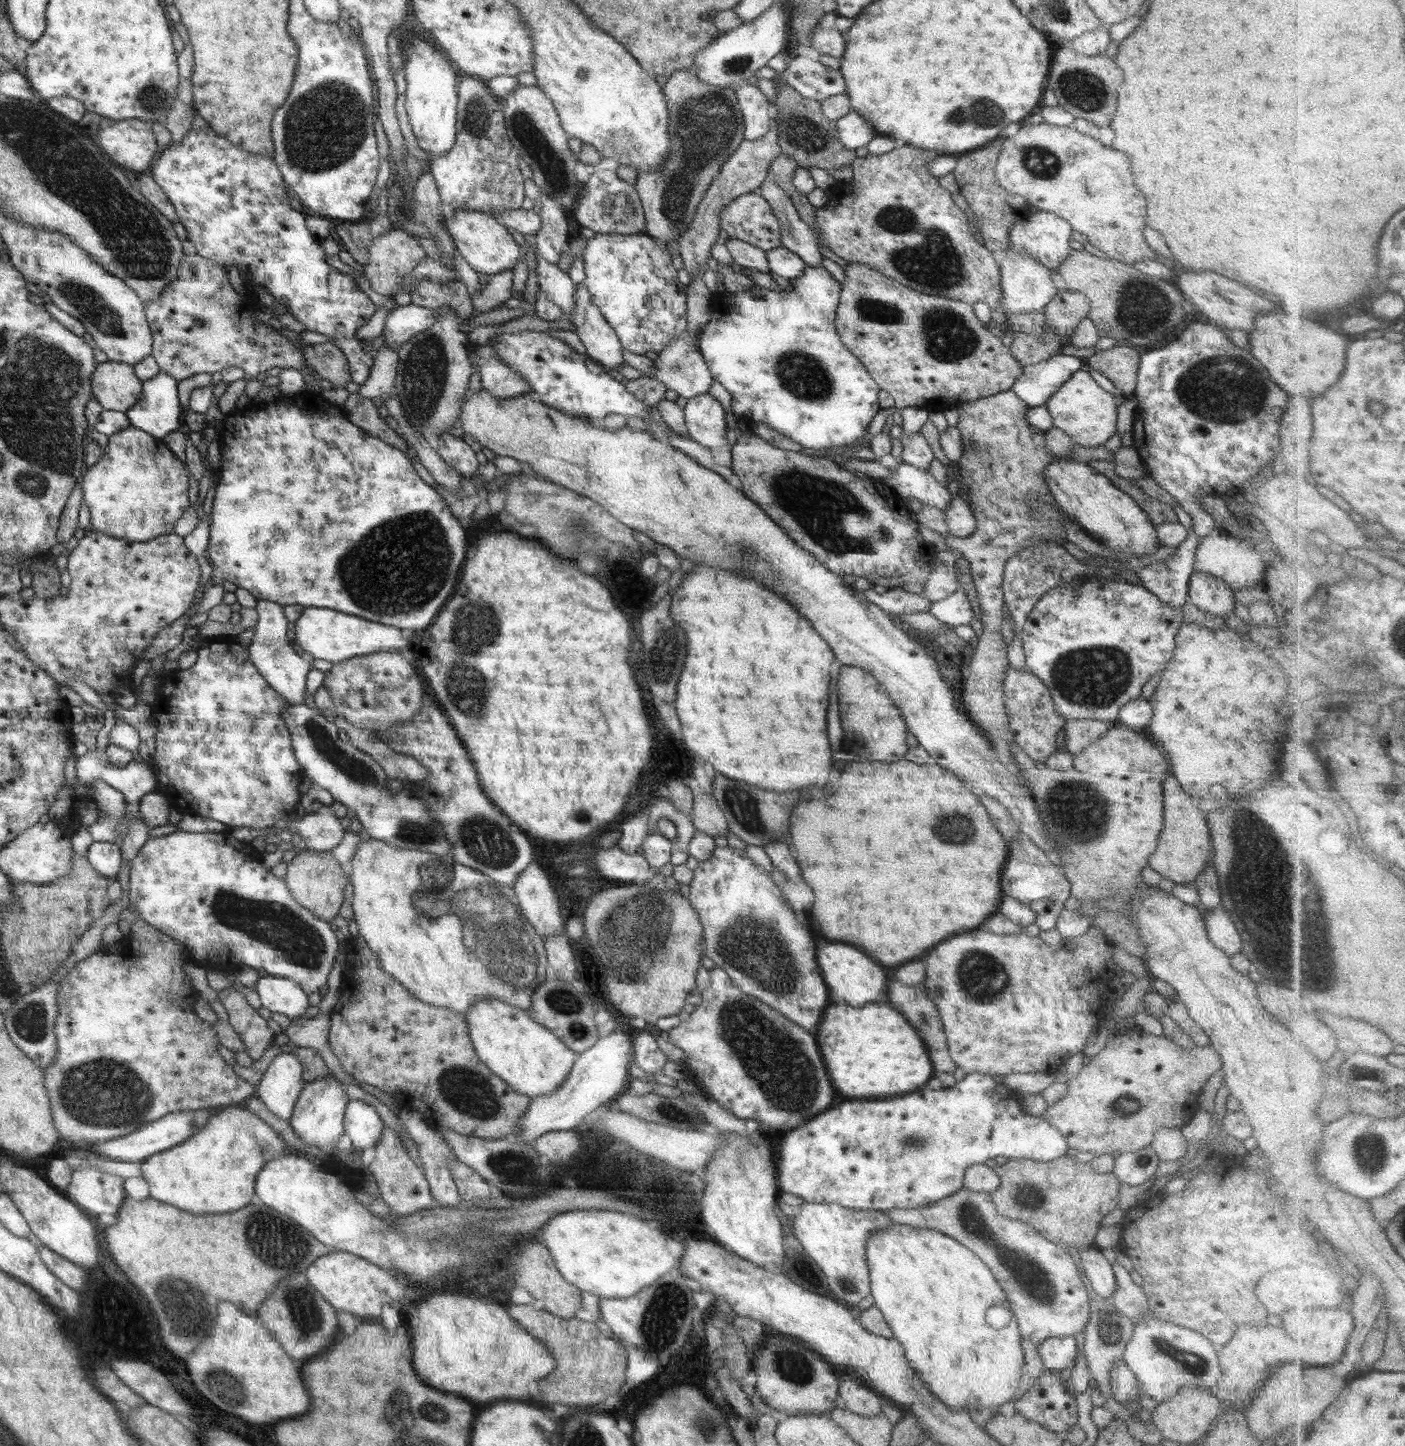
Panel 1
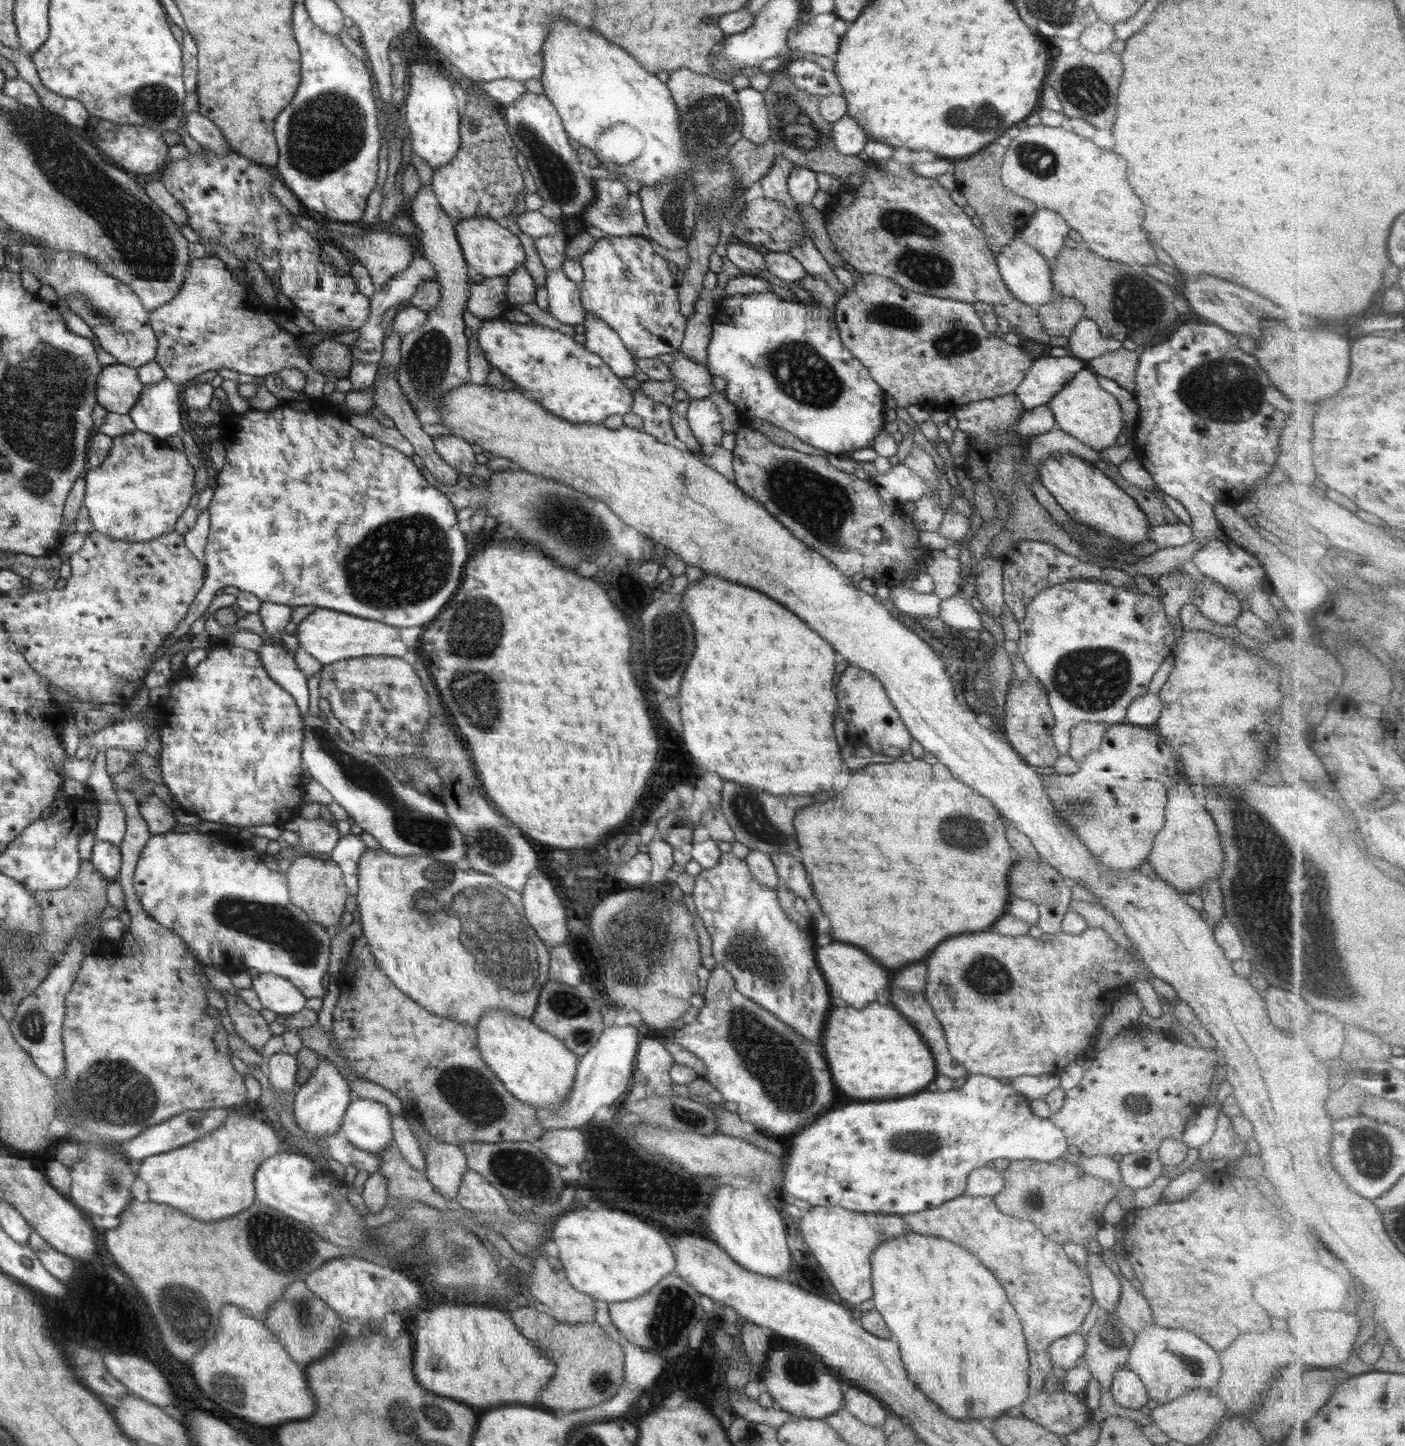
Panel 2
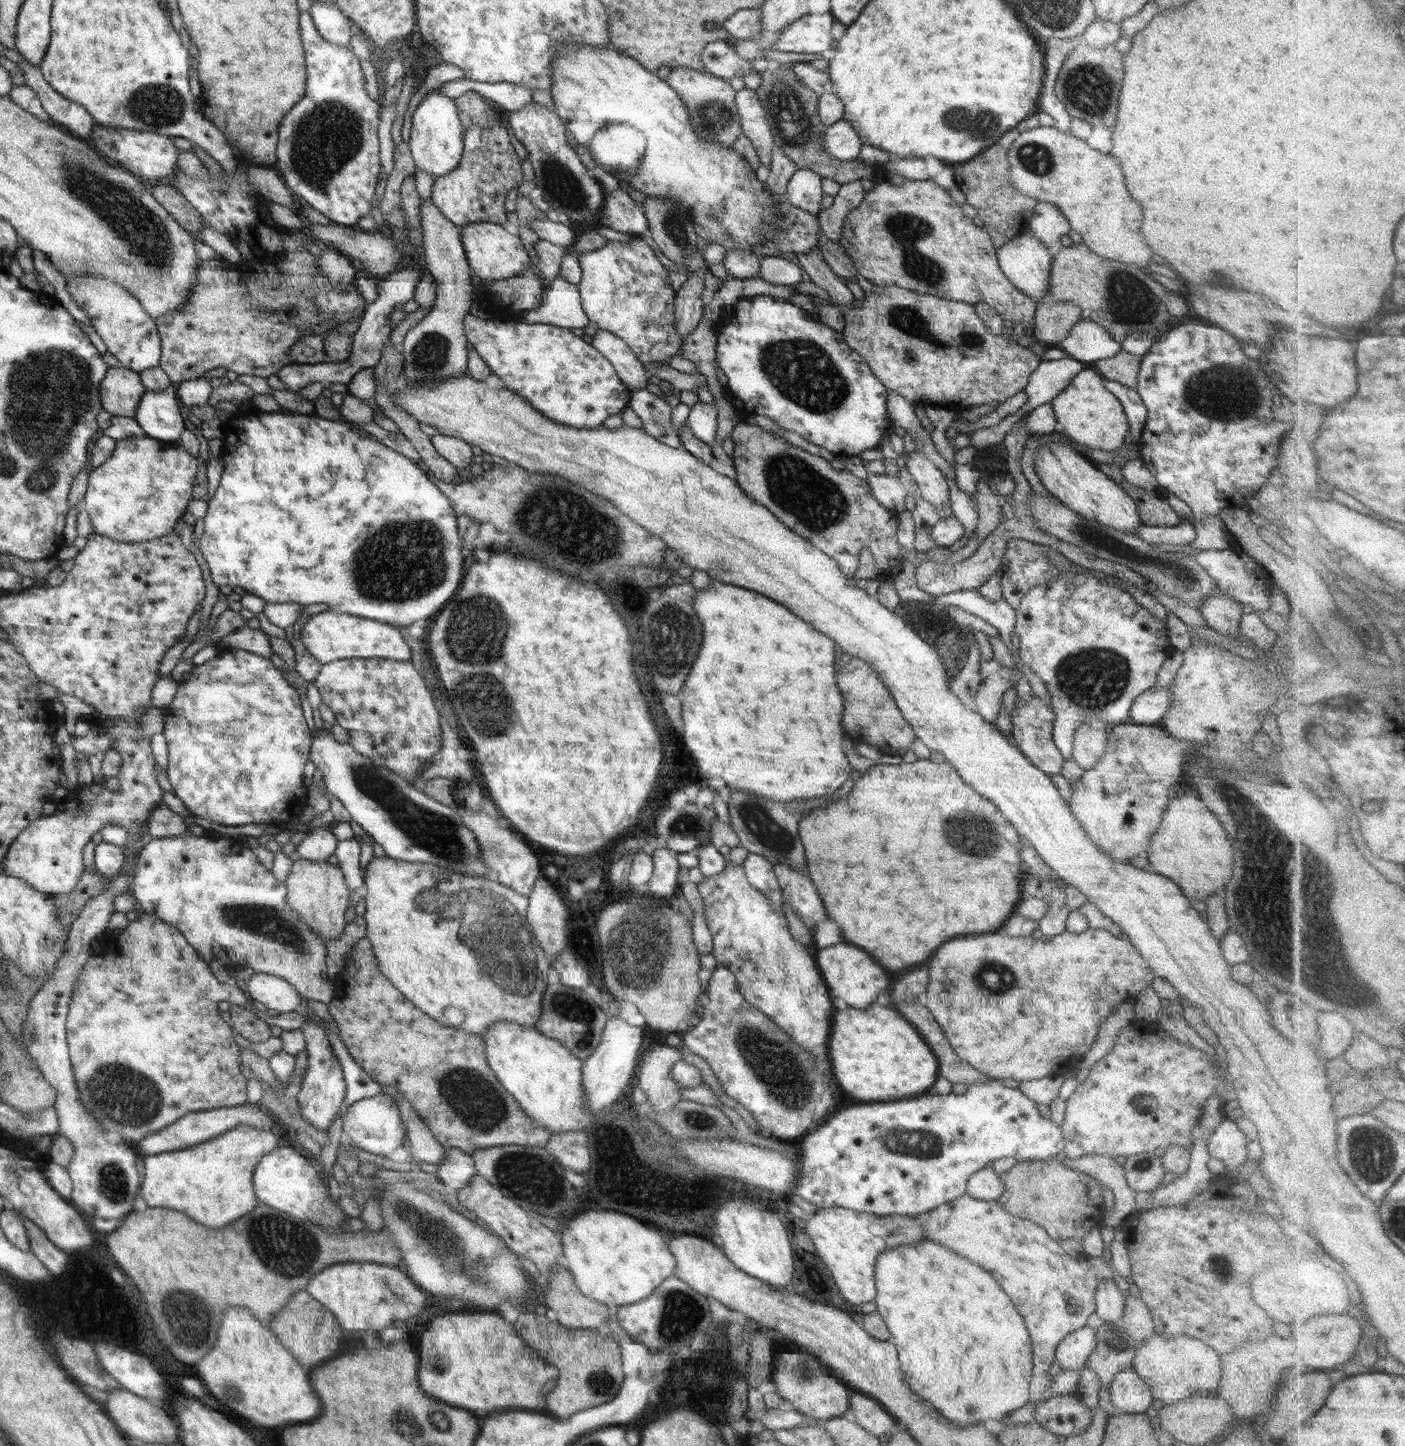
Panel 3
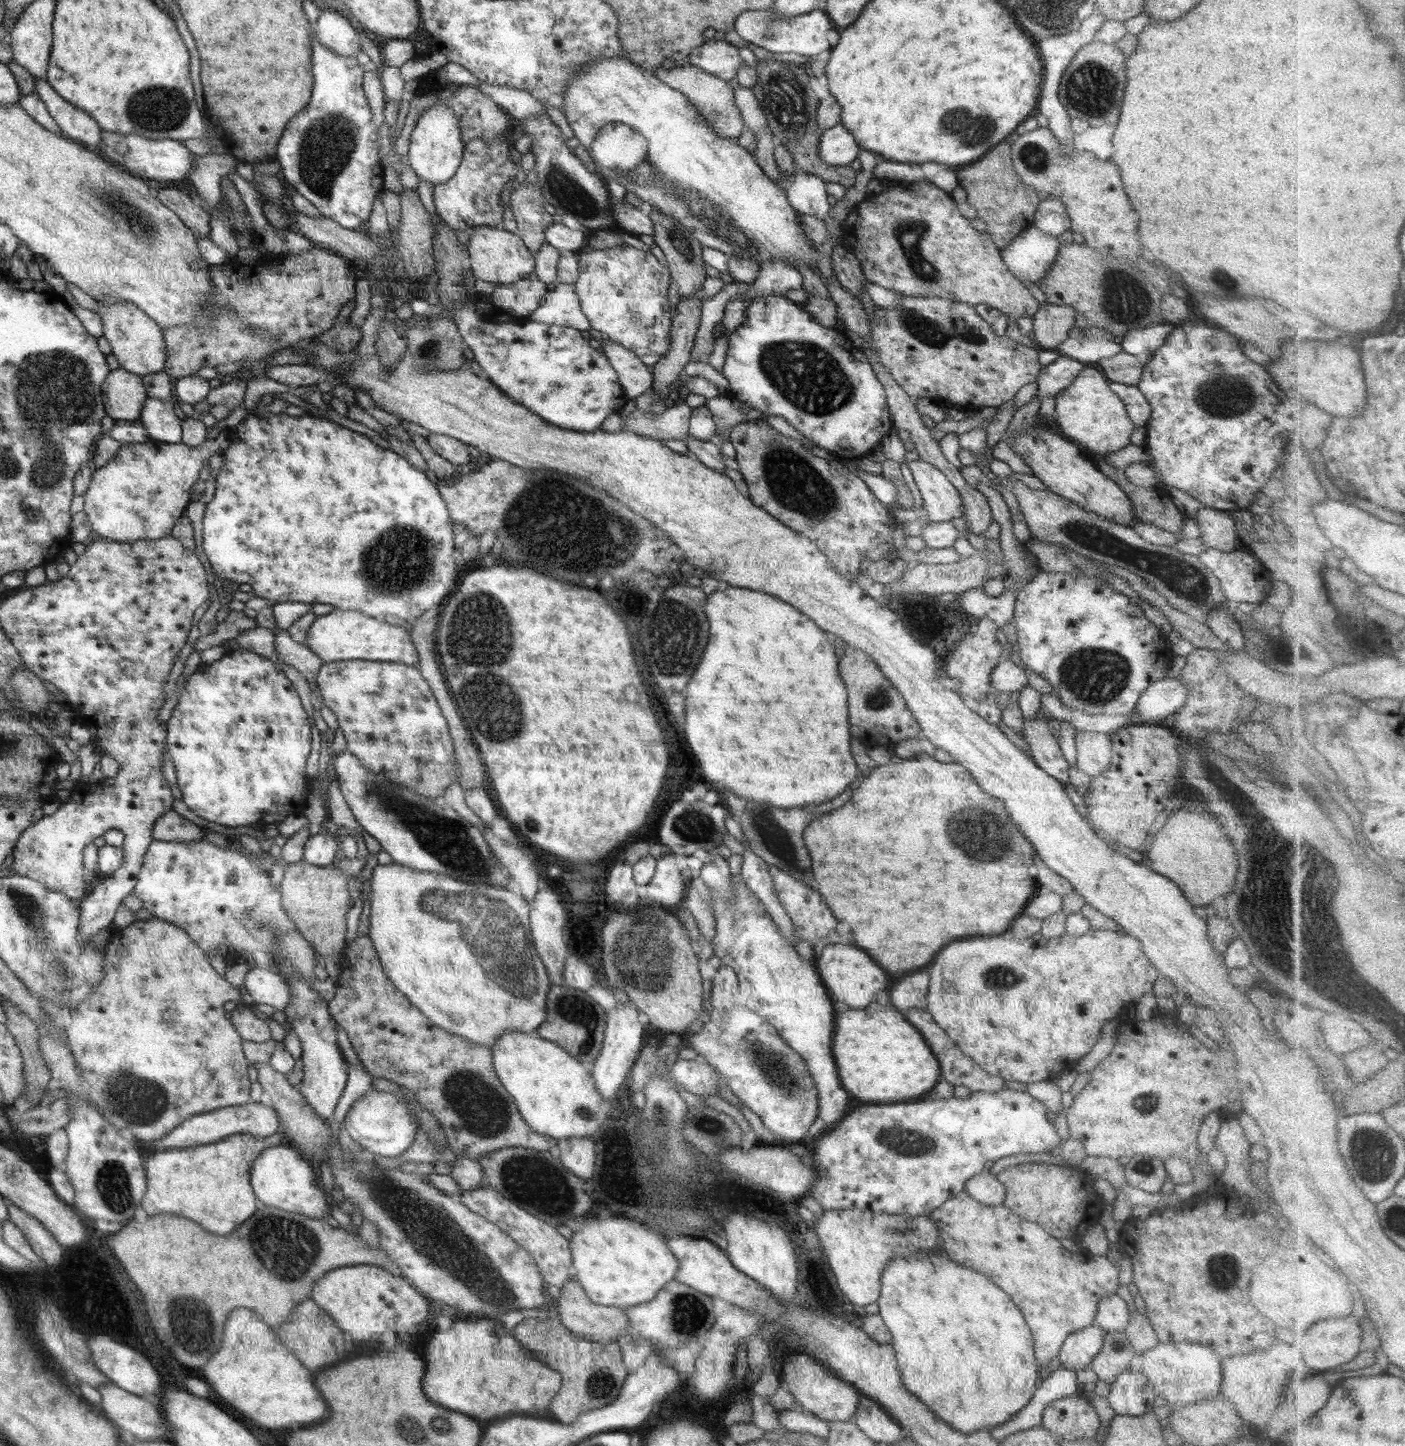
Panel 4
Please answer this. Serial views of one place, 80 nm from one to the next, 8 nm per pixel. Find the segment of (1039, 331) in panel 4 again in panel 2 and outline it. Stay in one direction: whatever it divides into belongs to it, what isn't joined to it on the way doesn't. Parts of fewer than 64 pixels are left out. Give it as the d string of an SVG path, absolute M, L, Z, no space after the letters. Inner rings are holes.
M1055 292L1051 299L1037 309L1037 315L1050 336L1070 336L1077 322L1085 318L1085 306L1080 300Z

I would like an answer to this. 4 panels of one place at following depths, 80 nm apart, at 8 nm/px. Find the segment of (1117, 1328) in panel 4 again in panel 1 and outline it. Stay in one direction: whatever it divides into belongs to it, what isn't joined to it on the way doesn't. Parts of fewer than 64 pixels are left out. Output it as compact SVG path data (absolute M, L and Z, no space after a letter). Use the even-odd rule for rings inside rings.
M1096 1246L1081 1249L1079 1254L1090 1288L1102 1298L1111 1298L1117 1284L1110 1262Z

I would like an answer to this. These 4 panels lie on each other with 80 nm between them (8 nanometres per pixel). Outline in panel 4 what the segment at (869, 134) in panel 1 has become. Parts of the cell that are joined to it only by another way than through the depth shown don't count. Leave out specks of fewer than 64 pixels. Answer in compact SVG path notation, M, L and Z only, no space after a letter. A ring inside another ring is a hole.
M841 123L822 130L819 142L819 155L825 163L834 166L852 165L857 160L861 146L855 136Z

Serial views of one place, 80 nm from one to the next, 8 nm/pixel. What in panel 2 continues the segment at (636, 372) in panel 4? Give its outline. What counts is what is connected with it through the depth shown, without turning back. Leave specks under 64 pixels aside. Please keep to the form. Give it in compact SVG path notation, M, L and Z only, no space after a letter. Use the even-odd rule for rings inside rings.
M586 312L583 322L585 347L600 355L616 376L632 377L636 370L635 357L625 347L619 334L602 319Z

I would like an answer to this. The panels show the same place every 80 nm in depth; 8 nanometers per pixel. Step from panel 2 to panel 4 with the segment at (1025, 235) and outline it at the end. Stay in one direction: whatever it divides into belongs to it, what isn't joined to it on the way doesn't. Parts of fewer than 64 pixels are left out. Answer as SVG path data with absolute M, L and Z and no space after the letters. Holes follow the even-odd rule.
M1057 198L1041 200L1035 210L1033 226L1044 234L1060 238L1066 230L1072 230L1072 222L1066 207Z

